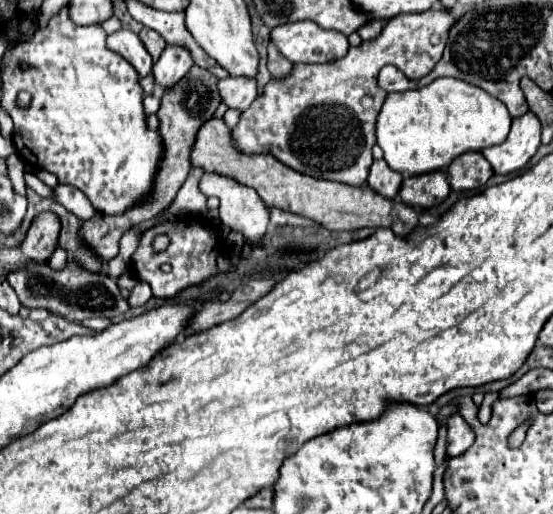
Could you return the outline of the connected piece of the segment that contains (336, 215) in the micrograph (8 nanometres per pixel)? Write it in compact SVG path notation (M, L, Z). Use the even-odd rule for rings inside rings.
M209 119L201 125L189 157L191 157L191 165L201 167L205 173L225 175L225 177L239 181L241 185L255 189L257 195L261 195L265 205L269 205L269 207L273 205L281 211L291 211L295 215L307 217L331 231L357 231L363 227L389 227L399 237L407 237L415 227L419 227L419 215L423 213L423 211L417 211L415 207L397 203L393 199L381 199L381 195L377 195L377 191L373 191L367 183L361 187L355 187L355 185L345 185L345 183L335 183L335 181L301 175L271 155L245 157L239 151L233 151L233 145L229 139L229 129L221 119Z

